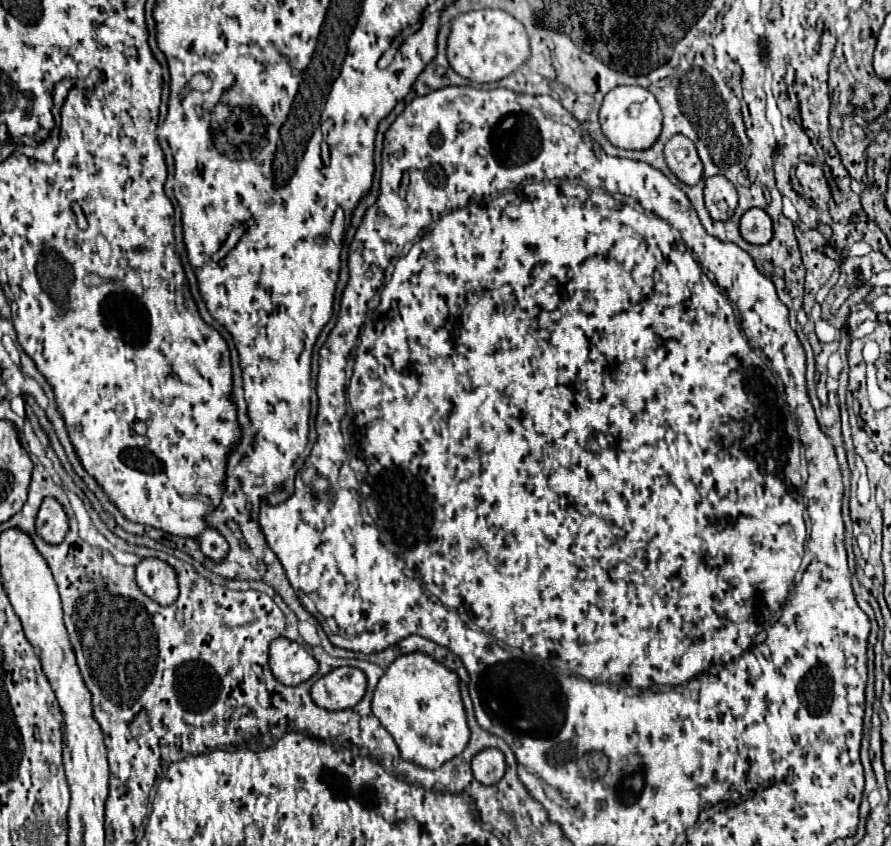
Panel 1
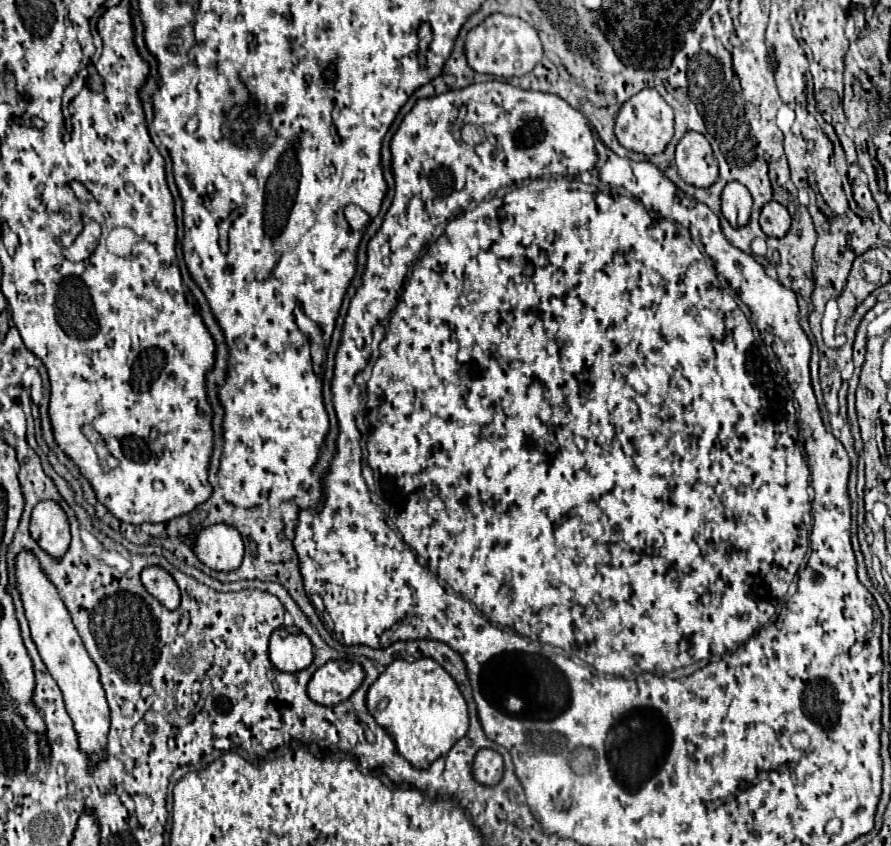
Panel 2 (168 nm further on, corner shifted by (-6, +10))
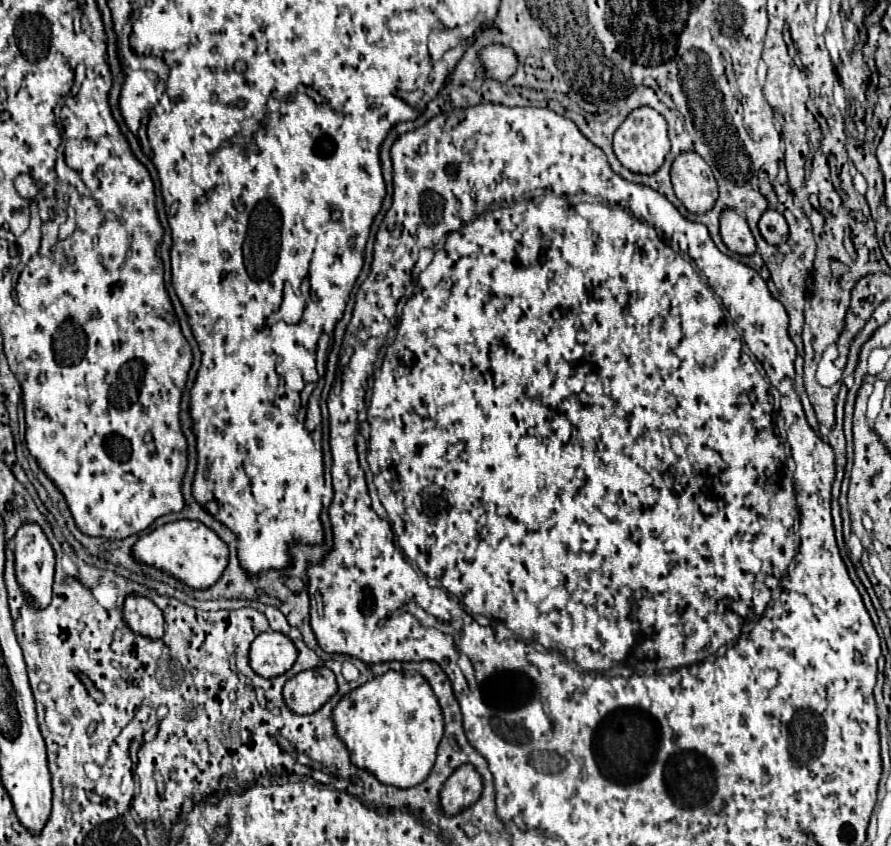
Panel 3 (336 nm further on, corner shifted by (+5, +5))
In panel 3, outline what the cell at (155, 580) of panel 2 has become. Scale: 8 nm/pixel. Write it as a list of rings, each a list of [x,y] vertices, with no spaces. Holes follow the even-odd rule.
[[[126,597],[124,621],[126,625],[130,625],[130,629],[134,629],[134,633],[142,633],[142,637],[158,639],[164,633],[162,611],[146,597]]]

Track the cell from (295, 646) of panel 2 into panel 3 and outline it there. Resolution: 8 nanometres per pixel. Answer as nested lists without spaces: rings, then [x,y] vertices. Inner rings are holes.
[[[264,631],[250,645],[250,667],[262,677],[278,677],[286,673],[298,657],[298,651],[290,637]]]

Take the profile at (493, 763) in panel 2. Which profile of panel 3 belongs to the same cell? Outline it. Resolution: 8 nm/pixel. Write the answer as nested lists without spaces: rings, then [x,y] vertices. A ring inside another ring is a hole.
[[[472,765],[458,767],[442,787],[440,809],[444,815],[458,815],[462,809],[474,805],[482,793],[482,779]]]

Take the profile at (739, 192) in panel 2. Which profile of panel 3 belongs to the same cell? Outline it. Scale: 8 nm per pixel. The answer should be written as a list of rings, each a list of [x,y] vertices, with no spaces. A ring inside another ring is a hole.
[[[726,209],[722,213],[720,233],[730,251],[738,255],[752,255],[756,251],[756,243],[748,229],[746,219],[742,219],[734,209]]]

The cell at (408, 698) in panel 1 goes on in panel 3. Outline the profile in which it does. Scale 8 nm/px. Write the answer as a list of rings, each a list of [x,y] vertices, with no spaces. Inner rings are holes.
[[[388,671],[384,675],[378,675],[364,685],[348,691],[334,707],[332,721],[338,733],[338,739],[346,745],[350,753],[350,763],[358,769],[370,771],[380,783],[408,789],[414,785],[420,785],[426,781],[434,767],[436,759],[436,749],[444,733],[444,717],[438,705],[438,699],[434,691],[430,689],[428,681],[420,675],[414,673],[410,677],[398,673],[398,671]]]

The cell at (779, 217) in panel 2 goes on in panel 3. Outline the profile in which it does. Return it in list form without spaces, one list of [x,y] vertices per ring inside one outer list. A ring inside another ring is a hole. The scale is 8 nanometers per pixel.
[[[766,211],[762,215],[758,227],[760,227],[762,237],[770,245],[780,245],[780,243],[786,243],[786,239],[788,239],[788,223],[786,223],[784,215],[778,211]]]

